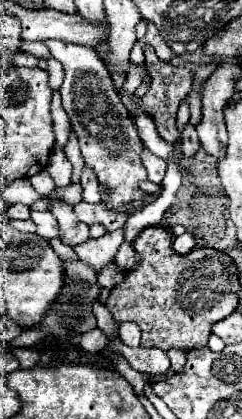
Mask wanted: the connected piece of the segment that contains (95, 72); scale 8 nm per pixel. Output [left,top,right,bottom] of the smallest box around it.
[44,40,148,206]

